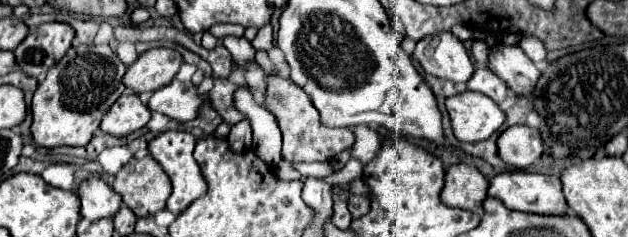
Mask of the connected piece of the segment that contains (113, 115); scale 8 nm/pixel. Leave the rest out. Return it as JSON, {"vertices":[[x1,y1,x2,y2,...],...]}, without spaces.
{"vertices":[[125,93,113,103,107,117,103,117,101,131,115,137,127,137,129,133,145,127,149,119,151,111,141,101,141,97,137,93]]}

